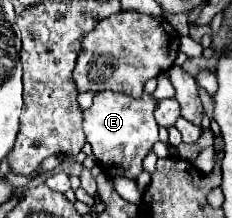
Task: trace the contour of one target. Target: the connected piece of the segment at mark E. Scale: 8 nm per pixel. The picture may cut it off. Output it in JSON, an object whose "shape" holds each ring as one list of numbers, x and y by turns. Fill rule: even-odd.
{"shape":[[157,78,151,80,151,88,147,86,141,98,131,98,121,92,99,92,93,98,91,108,83,112,83,130,85,138,93,148,93,156,97,158,101,170,113,180,113,178,129,178,137,180,137,176,143,170,143,158,149,154,157,138,157,120,153,118,155,100,151,100,151,94,157,88]]}

